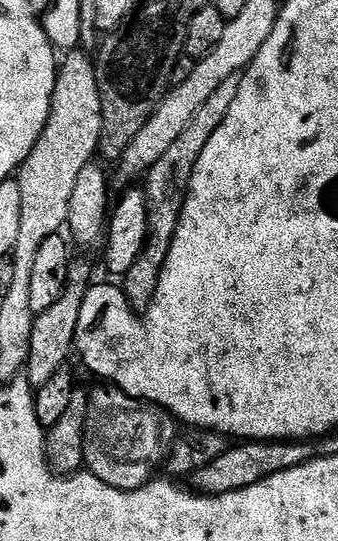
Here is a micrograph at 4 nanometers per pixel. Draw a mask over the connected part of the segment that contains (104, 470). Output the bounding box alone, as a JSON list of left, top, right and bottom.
[84,389,175,490]

